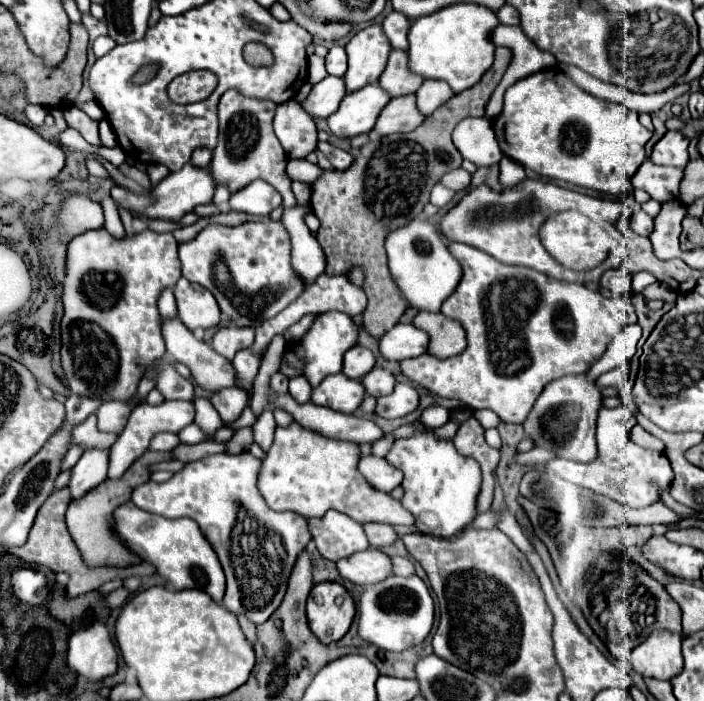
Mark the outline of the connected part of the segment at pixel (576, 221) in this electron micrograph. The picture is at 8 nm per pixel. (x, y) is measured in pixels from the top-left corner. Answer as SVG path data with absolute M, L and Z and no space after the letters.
M569 209L569 211L559 211L553 213L551 217L545 219L545 223L539 229L539 237L543 247L559 261L565 263L565 267L583 271L583 269L591 269L597 267L609 253L609 235L591 219L587 219L583 213Z

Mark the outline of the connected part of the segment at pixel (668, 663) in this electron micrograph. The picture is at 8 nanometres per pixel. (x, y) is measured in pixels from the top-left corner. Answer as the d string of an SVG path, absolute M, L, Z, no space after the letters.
M653 631L639 647L633 649L631 665L641 675L655 675L657 679L673 679L683 671L681 633Z

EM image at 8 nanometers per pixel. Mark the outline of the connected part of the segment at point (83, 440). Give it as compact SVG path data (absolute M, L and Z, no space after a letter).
M91 415L83 425L79 425L73 431L73 443L81 443L85 449L111 447L115 443L115 439L117 439L117 435L97 431L97 417L95 415Z

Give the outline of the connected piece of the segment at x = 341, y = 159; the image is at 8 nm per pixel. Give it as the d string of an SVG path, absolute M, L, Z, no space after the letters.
M319 141L317 144L317 149L325 153L325 157L331 161L331 165L333 165L335 169L347 169L347 167L349 167L349 163L353 163L351 153L341 151L341 149L333 147L333 145L329 142Z

